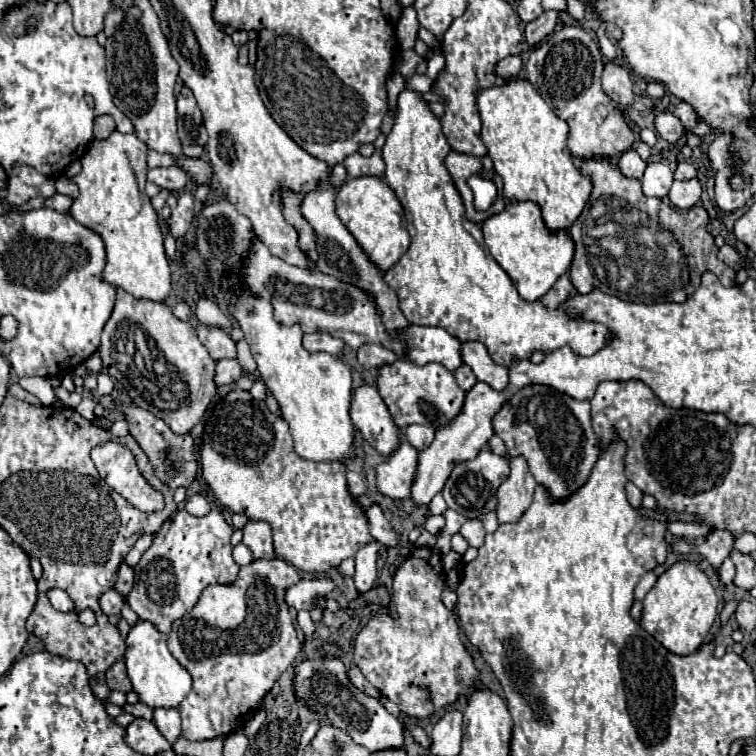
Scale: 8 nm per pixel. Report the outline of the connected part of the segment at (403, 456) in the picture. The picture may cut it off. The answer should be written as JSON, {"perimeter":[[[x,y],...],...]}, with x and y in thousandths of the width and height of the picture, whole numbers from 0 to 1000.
{"perimeter":[[[533,583],[501,618],[499,618],[499,649],[517,660],[538,660],[541,644],[549,631],[552,594]]]}

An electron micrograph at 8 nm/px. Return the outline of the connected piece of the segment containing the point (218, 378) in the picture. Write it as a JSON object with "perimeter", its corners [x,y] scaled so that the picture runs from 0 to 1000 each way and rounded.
{"perimeter":[[[292,475],[292,478],[287,478],[287,488],[284,488],[284,507],[287,509],[313,507],[319,496],[321,496],[321,485],[316,483],[316,475]]]}

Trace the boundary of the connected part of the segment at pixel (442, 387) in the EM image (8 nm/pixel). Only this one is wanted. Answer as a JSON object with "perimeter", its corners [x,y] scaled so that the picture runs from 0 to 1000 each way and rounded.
{"perimeter":[[[522,478],[501,488],[499,512],[528,567],[538,567],[541,562],[567,562],[575,567],[591,565],[591,560],[597,560],[612,541],[615,528],[615,517],[604,509],[599,493],[581,480],[554,485],[544,478]]]}

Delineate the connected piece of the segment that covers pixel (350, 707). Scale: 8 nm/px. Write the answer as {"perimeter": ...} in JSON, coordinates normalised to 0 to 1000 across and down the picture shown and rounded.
{"perimeter":[[[403,872],[390,882],[390,890],[393,922],[422,946],[433,946],[438,959],[456,964],[470,983],[485,988],[491,996],[536,988],[533,959],[517,943],[512,943],[501,925],[493,925],[478,917],[470,906],[464,906],[456,890],[456,880],[448,872]]]}

